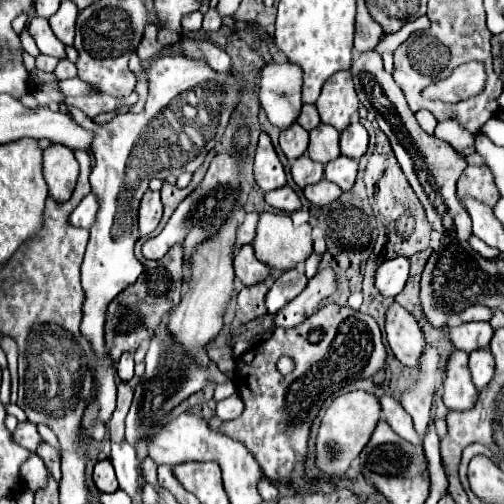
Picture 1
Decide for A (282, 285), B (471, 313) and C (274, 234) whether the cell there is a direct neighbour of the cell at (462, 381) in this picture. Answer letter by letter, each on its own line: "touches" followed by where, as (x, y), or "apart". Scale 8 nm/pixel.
A: apart
B: apart
C: apart

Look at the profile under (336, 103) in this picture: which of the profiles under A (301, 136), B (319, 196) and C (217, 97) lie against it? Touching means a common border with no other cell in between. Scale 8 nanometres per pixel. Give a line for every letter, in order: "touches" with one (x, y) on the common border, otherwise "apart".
A: apart
B: apart
C: apart

